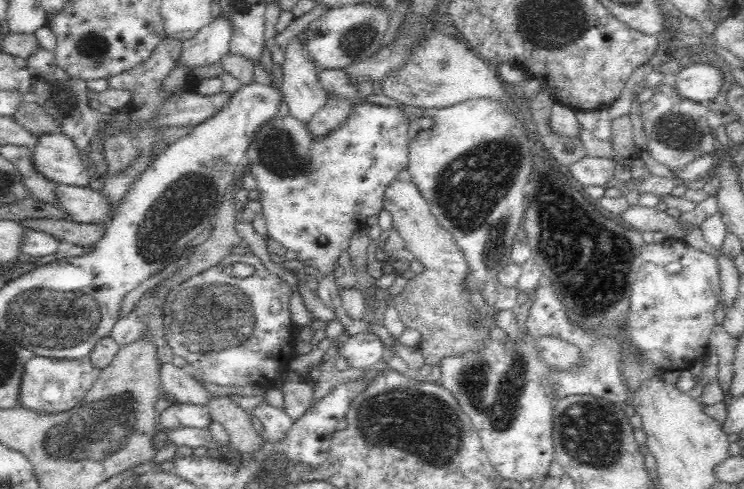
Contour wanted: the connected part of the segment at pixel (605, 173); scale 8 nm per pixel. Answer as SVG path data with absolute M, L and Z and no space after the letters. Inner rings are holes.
M586 155L582 160L569 166L568 174L577 185L584 186L603 186L607 189L606 182L614 175L615 161L607 158L594 158Z

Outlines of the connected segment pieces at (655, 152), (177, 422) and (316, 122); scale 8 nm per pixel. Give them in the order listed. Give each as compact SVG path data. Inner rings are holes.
M663 81L654 88L650 100L641 103L638 111L647 135L647 152L672 171L699 156L713 153L716 136L708 125L709 112L707 104L682 98L669 81Z
M174 403L159 413L158 429L160 433L180 426L193 426L206 429L214 421L206 405Z
M342 96L328 98L326 104L318 108L318 112L308 121L311 133L314 136L324 136L326 132L345 123L352 109L348 98Z

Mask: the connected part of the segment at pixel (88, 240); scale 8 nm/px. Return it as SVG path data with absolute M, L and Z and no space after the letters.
M32 218L18 222L26 229L40 230L54 236L59 242L65 241L83 248L96 246L105 233L101 224L76 223L68 219Z

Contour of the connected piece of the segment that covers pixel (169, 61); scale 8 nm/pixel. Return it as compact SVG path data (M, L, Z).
M165 36L164 40L160 41L160 44L152 51L150 58L145 60L138 67L132 67L130 71L123 72L122 75L111 76L107 80L110 88L121 88L122 90L131 90L133 97L130 102L126 104L126 110L134 119L150 119L154 116L154 108L158 102L162 102L162 98L178 92L165 92L160 89L161 83L165 78L170 75L174 64L178 62L178 56L180 56L180 50L182 50L181 41L178 39Z

